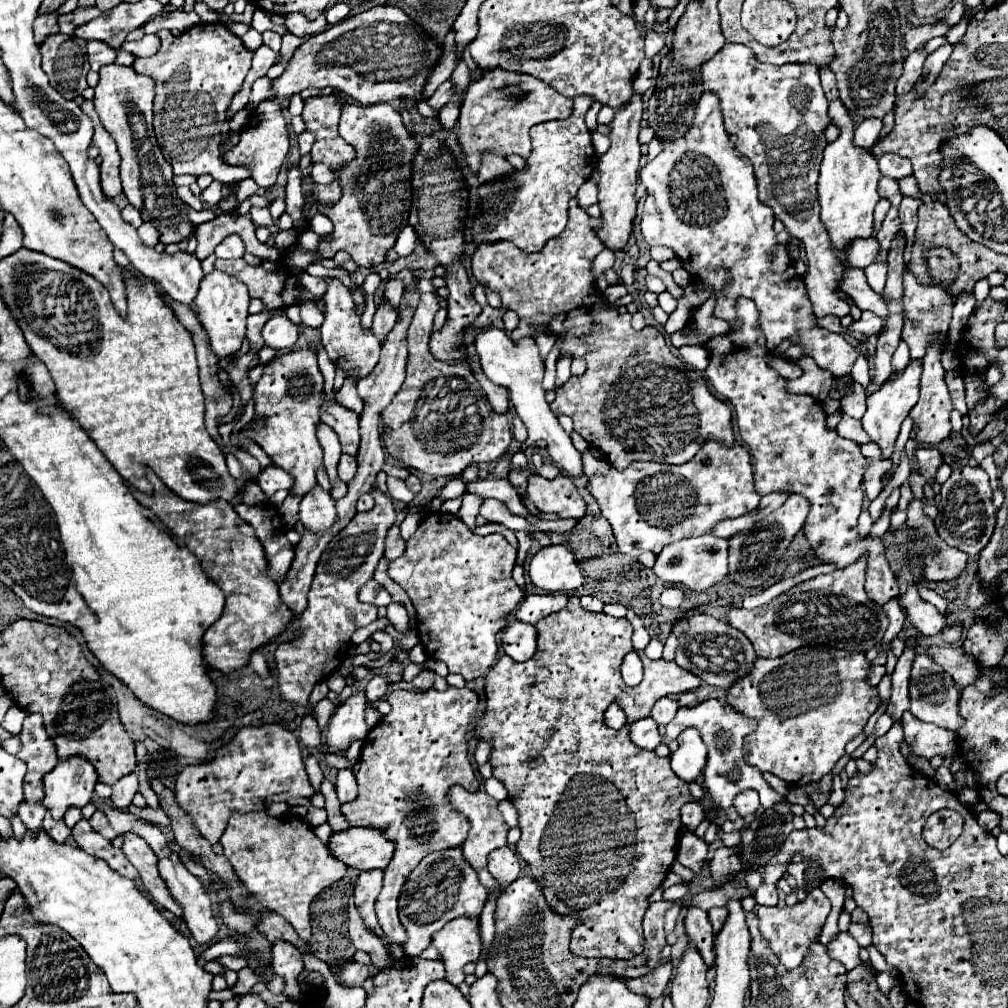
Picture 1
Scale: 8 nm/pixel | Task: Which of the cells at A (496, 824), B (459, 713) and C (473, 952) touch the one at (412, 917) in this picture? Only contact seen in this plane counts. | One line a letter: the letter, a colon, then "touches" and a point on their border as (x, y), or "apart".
A: touches (474, 869)
B: touches (405, 882)
C: touches (450, 921)

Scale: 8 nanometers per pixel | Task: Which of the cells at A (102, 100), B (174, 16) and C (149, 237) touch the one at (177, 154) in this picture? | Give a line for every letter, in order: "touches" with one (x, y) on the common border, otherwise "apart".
A: touches (152, 114)
B: touches (191, 27)
C: apart

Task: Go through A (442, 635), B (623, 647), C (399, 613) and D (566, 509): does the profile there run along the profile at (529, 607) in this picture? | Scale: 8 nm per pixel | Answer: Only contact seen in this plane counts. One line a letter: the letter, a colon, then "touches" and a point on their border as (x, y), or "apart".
A: touches (520, 602)
B: touches (553, 613)
C: apart
D: apart

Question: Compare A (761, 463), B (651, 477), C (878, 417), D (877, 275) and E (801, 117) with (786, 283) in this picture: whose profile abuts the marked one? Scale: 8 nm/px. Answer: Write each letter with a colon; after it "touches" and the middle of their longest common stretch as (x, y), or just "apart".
A: touches (757, 319)
B: apart
C: apart
D: apart
E: touches (756, 181)

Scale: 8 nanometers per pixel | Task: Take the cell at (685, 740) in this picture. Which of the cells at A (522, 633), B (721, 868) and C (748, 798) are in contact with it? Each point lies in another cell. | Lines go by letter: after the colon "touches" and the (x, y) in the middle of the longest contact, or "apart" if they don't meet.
A: apart
B: apart
C: apart

